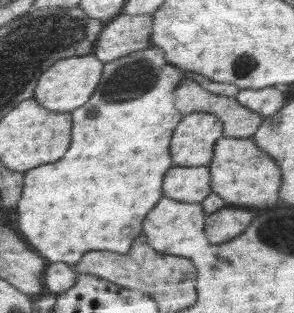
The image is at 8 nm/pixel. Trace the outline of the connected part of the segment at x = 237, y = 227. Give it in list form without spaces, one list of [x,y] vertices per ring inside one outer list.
[[[219,209],[205,219],[206,237],[210,243],[224,243],[238,237],[254,219],[254,209]]]

